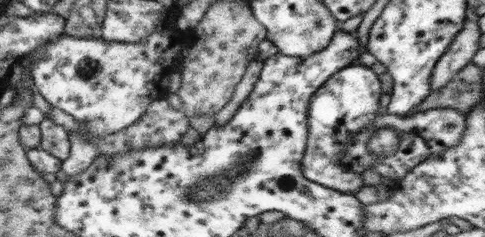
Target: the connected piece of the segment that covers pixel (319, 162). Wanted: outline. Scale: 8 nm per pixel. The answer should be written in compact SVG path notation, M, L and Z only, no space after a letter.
M360 63L347 65L326 80L311 97L308 107L308 143L301 161L304 178L328 189L352 195L364 187L363 175L346 168L343 158L346 155L346 143L358 135L362 128L370 128L376 117L383 114L380 105L382 94L379 75L371 67Z

